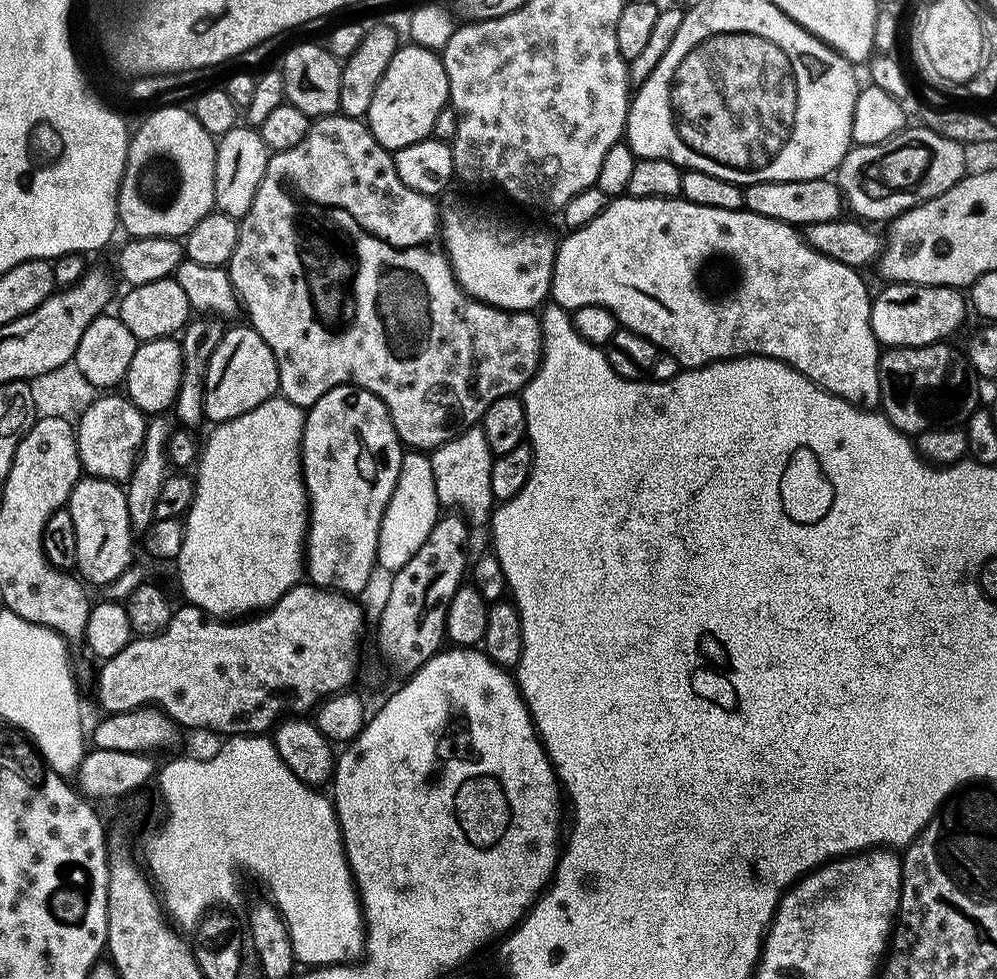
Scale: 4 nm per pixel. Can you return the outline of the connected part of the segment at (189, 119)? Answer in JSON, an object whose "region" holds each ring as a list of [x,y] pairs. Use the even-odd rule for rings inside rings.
{"region":[[[160,106],[140,124],[140,129],[131,133],[128,141],[128,157],[118,190],[116,214],[118,224],[132,238],[141,236],[170,236],[183,238],[208,212],[216,208],[214,194],[214,170],[216,169],[216,140],[198,122],[187,107]]]}

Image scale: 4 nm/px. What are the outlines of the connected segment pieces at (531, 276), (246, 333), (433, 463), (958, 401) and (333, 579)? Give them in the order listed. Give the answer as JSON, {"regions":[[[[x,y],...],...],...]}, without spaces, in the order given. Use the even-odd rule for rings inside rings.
{"regions":[[[[472,208],[445,211],[442,216],[443,232],[442,247],[448,264],[456,275],[456,281],[468,295],[483,304],[503,308],[505,312],[531,312],[549,299],[557,237],[540,228],[519,228],[516,224],[507,224],[496,216],[475,212]]],[[[250,326],[225,331],[218,342],[218,350],[210,354],[204,379],[204,418],[213,425],[225,424],[271,400],[280,390],[278,362],[266,346],[262,334]]],[[[481,425],[465,428],[459,435],[452,437],[431,451],[429,455],[429,473],[432,490],[436,499],[448,507],[461,512],[471,529],[476,530],[491,521],[494,501],[490,490],[490,473],[493,470],[495,456],[486,440],[485,430]]],[[[948,342],[922,345],[917,348],[889,348],[880,353],[880,408],[899,432],[919,434],[931,428],[963,426],[981,407],[978,377],[972,371],[965,353],[951,348]]],[[[340,384],[322,394],[307,409],[304,437],[300,443],[300,465],[304,467],[304,489],[308,491],[308,534],[306,537],[306,576],[317,588],[360,594],[376,562],[378,530],[382,514],[394,494],[405,449],[394,430],[386,406],[373,392]]]]}

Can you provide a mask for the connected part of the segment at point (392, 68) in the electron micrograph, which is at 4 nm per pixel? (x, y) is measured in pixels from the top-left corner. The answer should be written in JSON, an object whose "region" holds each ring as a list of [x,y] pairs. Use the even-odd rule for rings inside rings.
{"region":[[[408,42],[397,48],[394,58],[390,58],[390,66],[386,66],[386,74],[382,74],[378,90],[374,90],[374,102],[370,102],[366,123],[379,144],[395,150],[429,139],[435,119],[449,104],[446,66],[441,53]]]}

